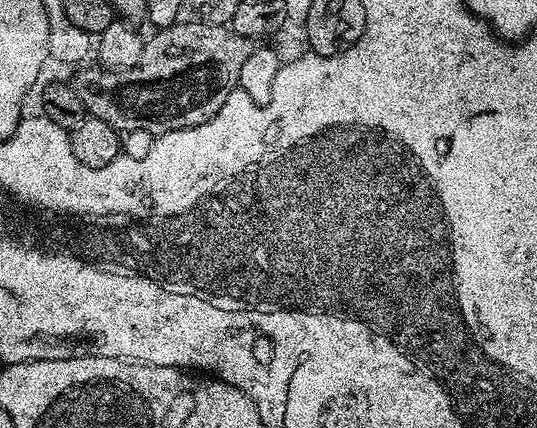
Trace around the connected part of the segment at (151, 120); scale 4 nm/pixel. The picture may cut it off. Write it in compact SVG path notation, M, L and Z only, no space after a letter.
M176 22L167 28L160 28L143 46L141 58L128 68L109 69L102 66L83 68L76 74L73 87L86 108L87 116L101 118L109 122L120 134L137 130L149 130L151 136L160 136L173 130L201 126L215 116L216 110L229 98L233 89L239 86L239 75L245 58L253 54L256 41L237 34L229 26Z

